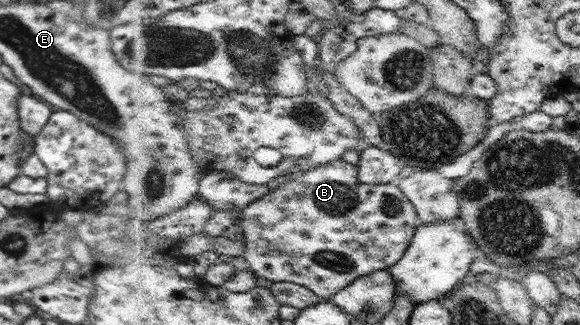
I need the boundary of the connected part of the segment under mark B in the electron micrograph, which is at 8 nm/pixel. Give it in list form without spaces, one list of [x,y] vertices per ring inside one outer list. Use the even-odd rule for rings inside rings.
[[[341,158],[297,175],[295,180],[269,191],[245,209],[241,226],[247,253],[242,256],[255,275],[273,283],[292,281],[309,286],[326,301],[351,286],[357,278],[389,270],[399,263],[409,251],[422,224],[416,205],[399,182],[365,184],[360,179],[360,168]]]

